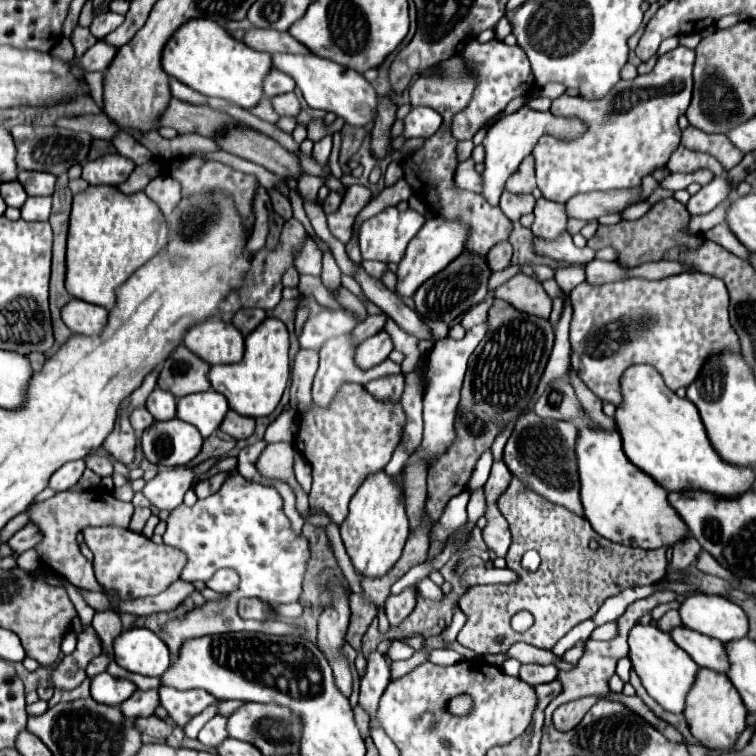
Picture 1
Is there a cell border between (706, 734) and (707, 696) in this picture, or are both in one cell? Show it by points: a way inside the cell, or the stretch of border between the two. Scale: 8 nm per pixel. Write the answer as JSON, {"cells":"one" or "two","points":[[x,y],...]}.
{"cells":"one","points":[[710,715]]}

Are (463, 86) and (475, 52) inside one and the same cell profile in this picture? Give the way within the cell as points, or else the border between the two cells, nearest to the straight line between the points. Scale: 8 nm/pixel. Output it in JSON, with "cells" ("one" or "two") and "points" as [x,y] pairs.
{"cells":"two","points":[[450,127],[452,117],[459,110],[463,110],[471,101],[471,96],[476,86],[475,79],[468,75],[460,55]]}

